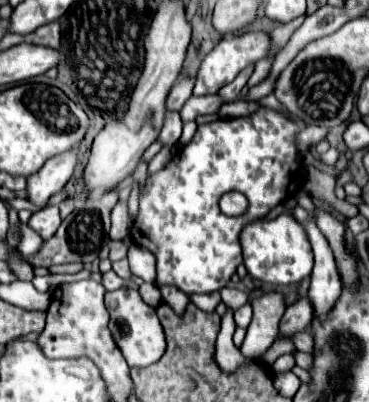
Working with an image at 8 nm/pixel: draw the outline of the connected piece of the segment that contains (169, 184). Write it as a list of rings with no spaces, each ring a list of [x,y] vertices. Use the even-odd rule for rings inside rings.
[[[264,106],[250,116],[202,124],[198,126],[194,138],[182,146],[162,170],[146,178],[140,190],[138,216],[132,224],[130,238],[134,244],[148,248],[156,256],[156,284],[176,286],[186,294],[210,294],[222,290],[230,282],[232,274],[242,262],[242,248],[238,242],[240,230],[248,222],[264,218],[276,204],[298,192],[302,184],[304,172],[296,162],[294,136],[304,126],[304,122],[290,120]],[[230,190],[242,192],[248,198],[248,208],[240,216],[226,216],[218,206],[222,194]]]

